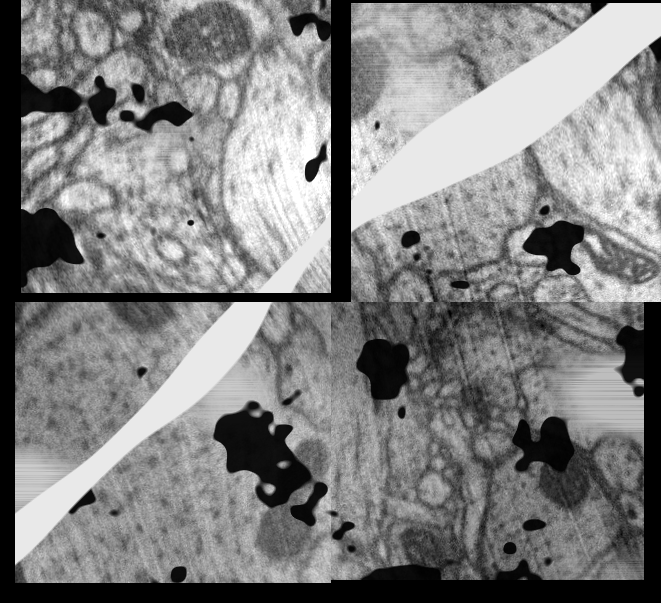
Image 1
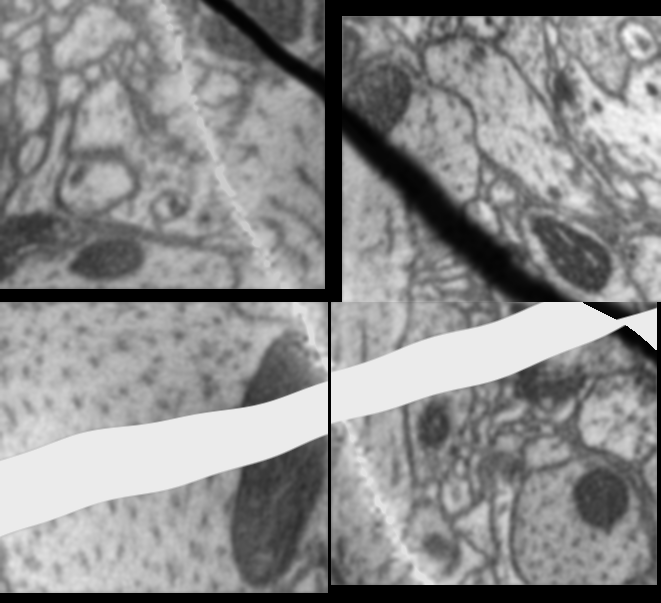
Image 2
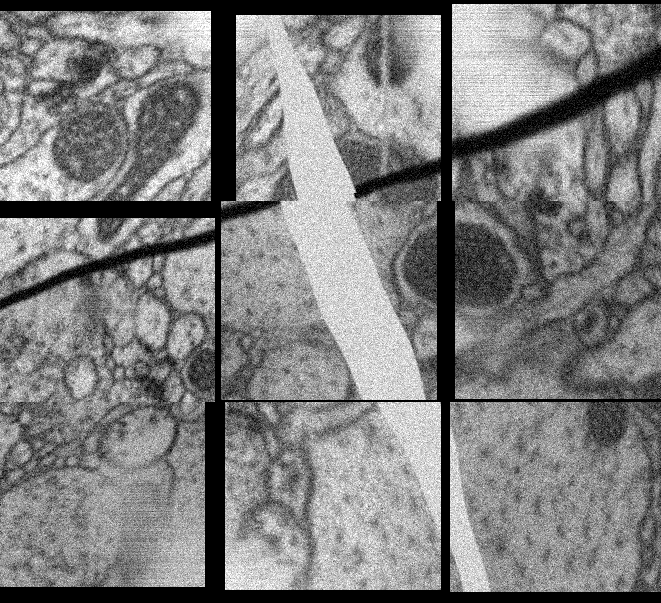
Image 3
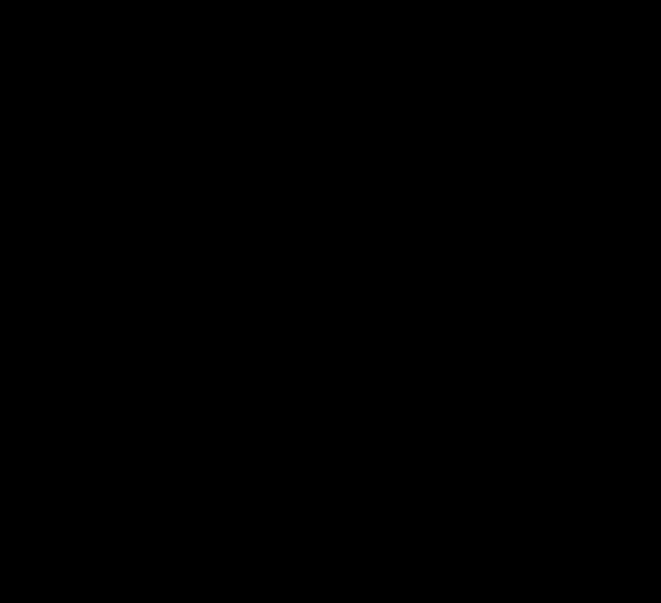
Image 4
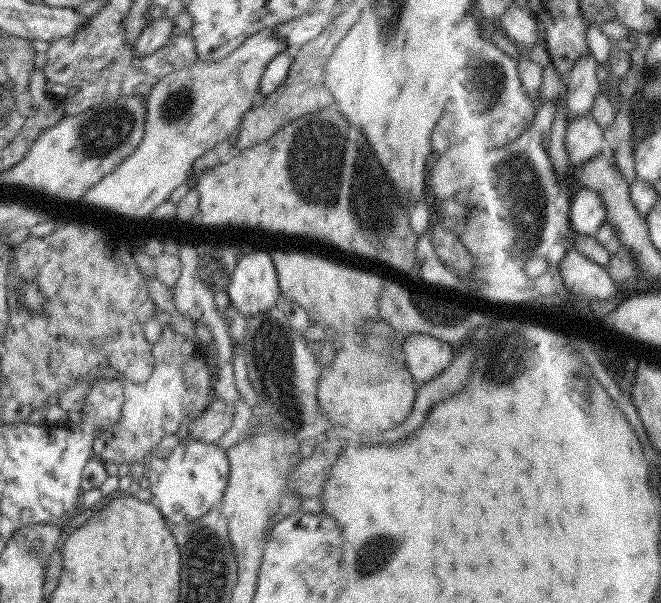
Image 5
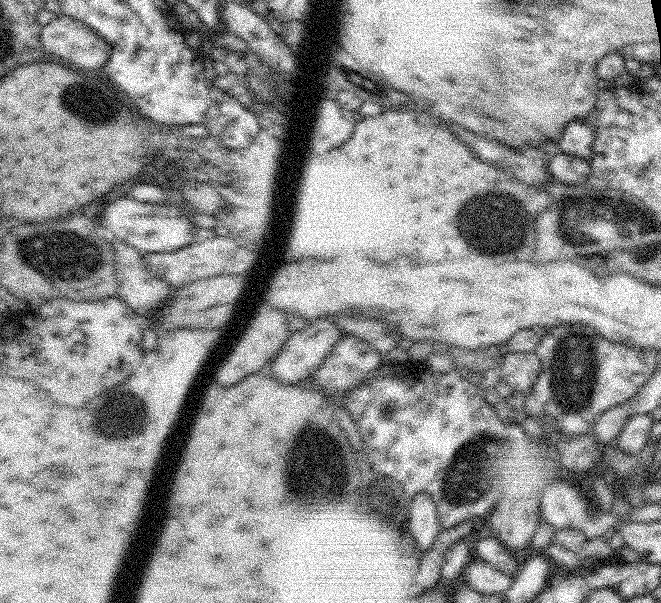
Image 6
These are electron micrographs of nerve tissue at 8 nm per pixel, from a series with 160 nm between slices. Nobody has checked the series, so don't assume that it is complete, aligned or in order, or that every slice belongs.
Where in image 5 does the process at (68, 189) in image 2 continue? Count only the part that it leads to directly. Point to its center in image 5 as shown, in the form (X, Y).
(592, 282)

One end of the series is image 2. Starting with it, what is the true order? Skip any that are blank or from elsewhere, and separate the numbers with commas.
2, 1, 6, 5, 3

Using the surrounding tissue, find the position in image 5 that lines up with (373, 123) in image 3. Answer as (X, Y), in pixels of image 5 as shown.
(345, 112)

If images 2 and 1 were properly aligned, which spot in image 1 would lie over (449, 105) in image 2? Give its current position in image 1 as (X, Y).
(441, 54)

